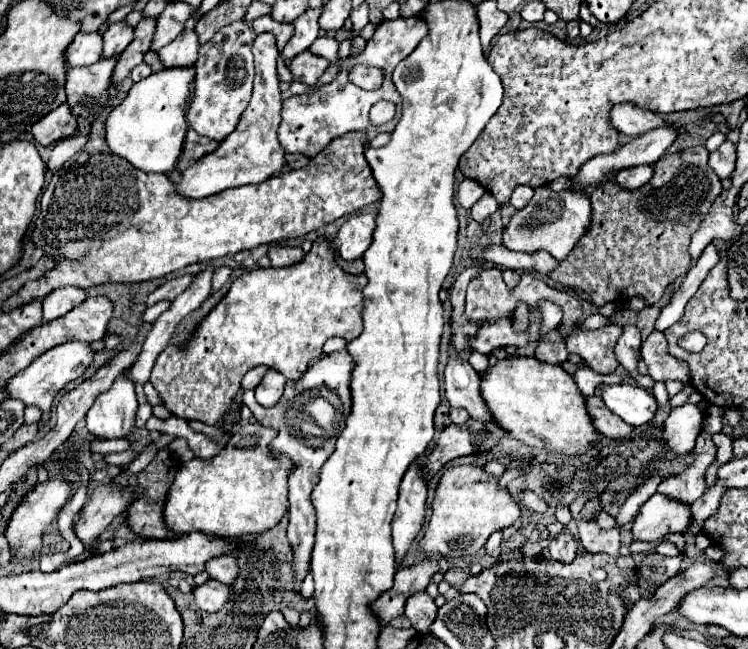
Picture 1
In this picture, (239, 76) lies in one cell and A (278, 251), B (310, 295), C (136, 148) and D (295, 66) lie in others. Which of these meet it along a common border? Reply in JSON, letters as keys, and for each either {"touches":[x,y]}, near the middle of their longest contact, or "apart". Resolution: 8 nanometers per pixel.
{"A":"apart","B":"apart","C":{"touches":[191,97]},"D":"apart"}

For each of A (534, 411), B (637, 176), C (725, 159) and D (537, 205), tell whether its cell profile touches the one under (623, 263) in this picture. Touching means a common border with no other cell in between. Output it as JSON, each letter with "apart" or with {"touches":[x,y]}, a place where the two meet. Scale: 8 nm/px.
{"A":"apart","B":{"touches":[635,188]},"C":{"touches":[712,168]},"D":{"touches":[584,232]}}

